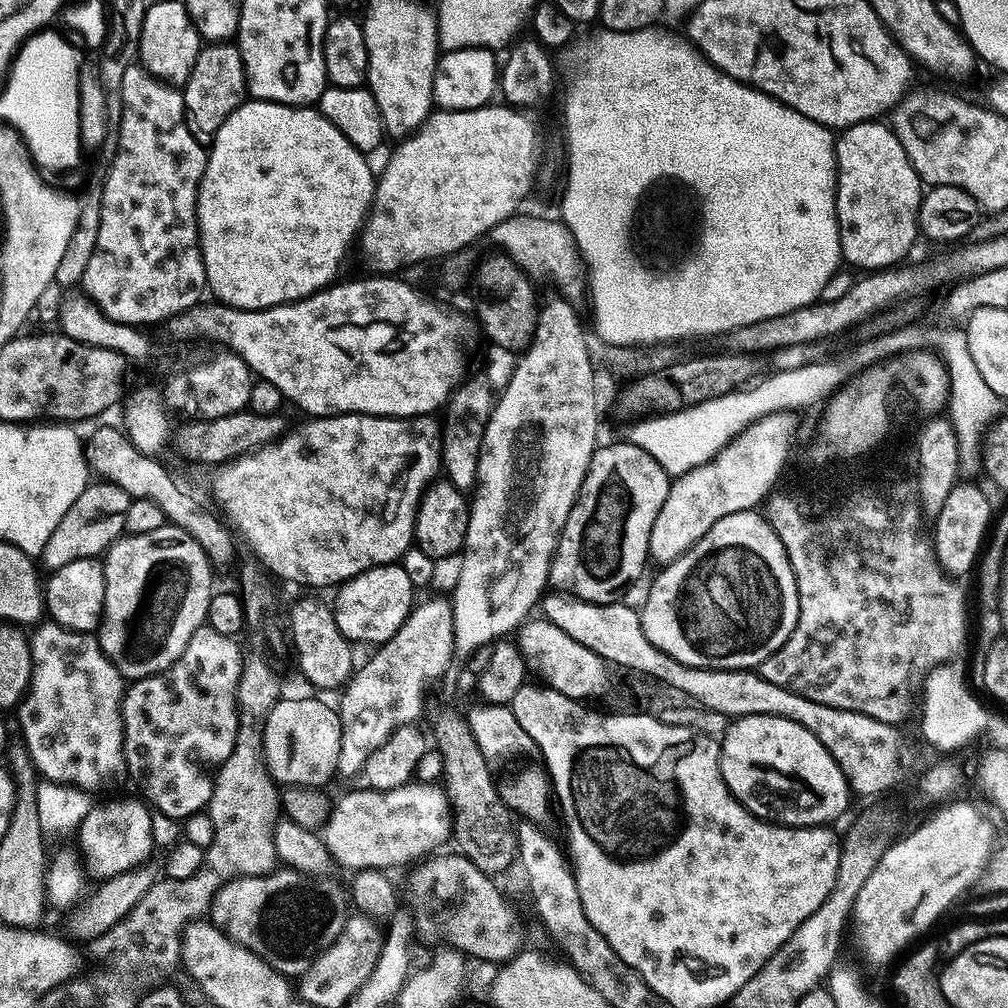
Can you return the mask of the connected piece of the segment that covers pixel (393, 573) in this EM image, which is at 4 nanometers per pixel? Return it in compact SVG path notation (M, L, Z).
M400 562L366 570L344 581L335 592L336 597L330 600L334 622L338 622L338 630L342 630L348 641L357 645L385 644L404 625L405 618L414 607L414 587Z

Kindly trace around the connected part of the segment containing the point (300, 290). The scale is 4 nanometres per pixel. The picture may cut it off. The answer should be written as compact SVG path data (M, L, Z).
M245 99L244 103L222 122L222 126L210 141L207 149L208 161L202 174L202 182L196 195L196 228L200 231L200 253L208 279L206 288L213 292L221 304L242 310L262 310L279 304L293 304L295 300L305 300L316 292L329 287L337 279L336 271L354 241L359 237L368 209L372 206L372 196L376 192L374 168L368 165L369 157L357 150L338 129L326 119L315 107L297 106L295 104L275 104L269 100Z

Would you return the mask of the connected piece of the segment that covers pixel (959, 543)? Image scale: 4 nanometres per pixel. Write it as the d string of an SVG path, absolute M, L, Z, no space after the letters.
M960 482L950 490L934 521L936 529L932 532L932 540L930 539L936 561L949 577L961 578L960 576L966 575L971 568L973 571L977 567L978 557L985 547L993 520L992 504L982 489Z

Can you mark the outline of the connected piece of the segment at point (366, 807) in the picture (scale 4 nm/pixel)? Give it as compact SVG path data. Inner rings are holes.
M409 782L394 790L379 792L367 786L361 787L361 792L348 792L332 805L330 818L323 826L324 844L330 850L333 861L344 868L391 870L399 864L411 865L429 854L435 853L436 848L444 839L452 836L452 818L454 811L448 800L448 793L439 783L422 784Z

